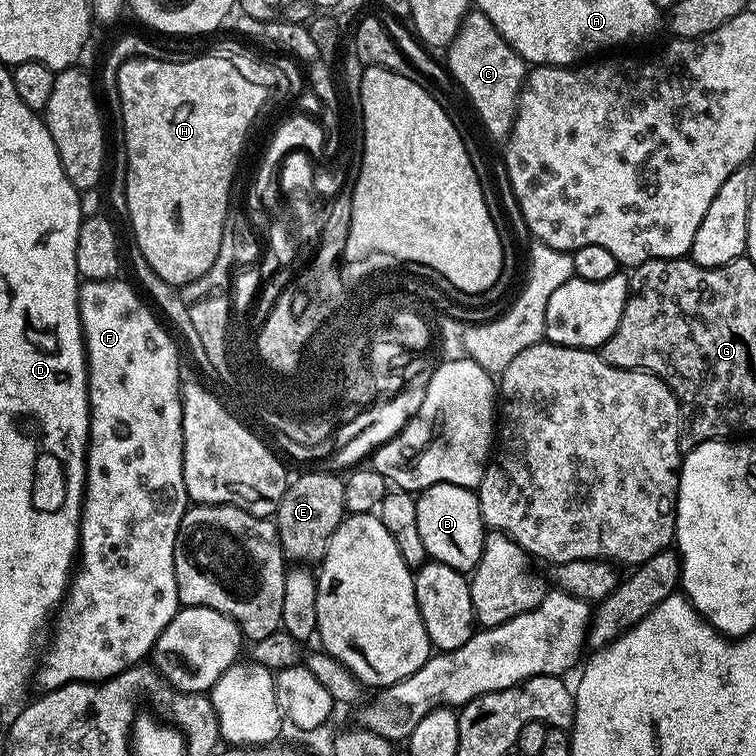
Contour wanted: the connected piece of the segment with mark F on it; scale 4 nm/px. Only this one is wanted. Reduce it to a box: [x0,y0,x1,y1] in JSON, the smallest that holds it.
[34,278,190,689]

